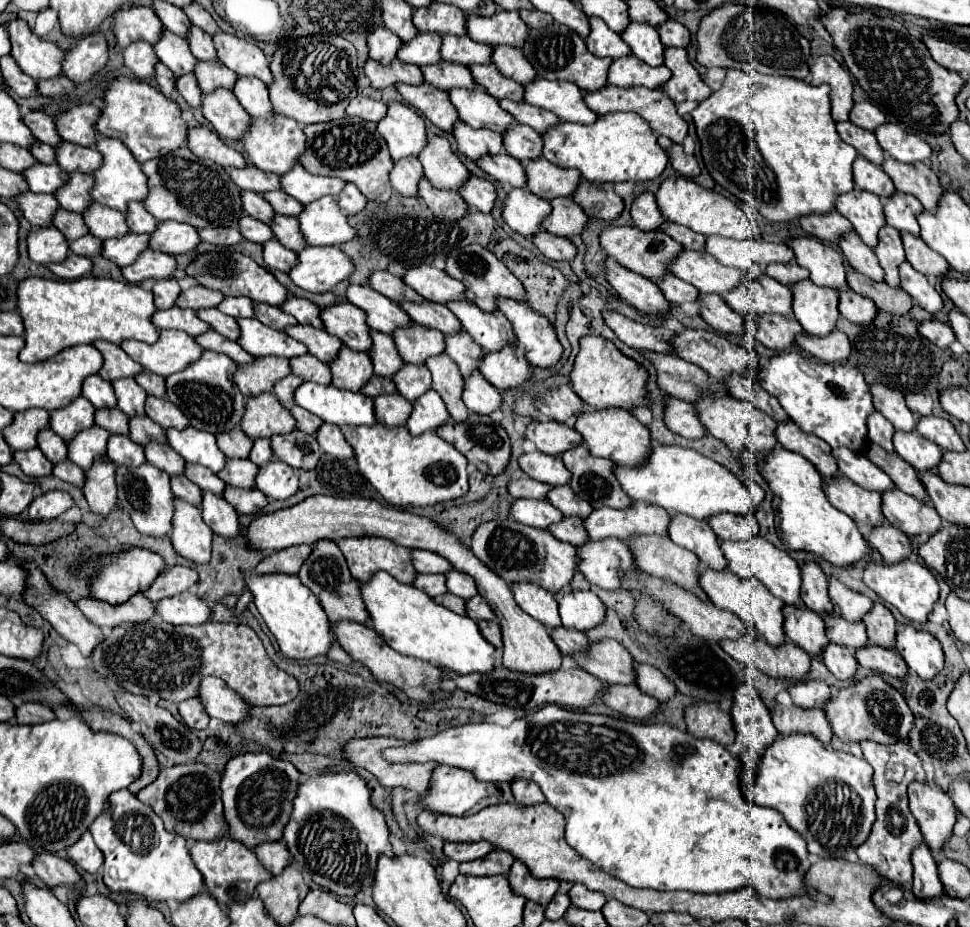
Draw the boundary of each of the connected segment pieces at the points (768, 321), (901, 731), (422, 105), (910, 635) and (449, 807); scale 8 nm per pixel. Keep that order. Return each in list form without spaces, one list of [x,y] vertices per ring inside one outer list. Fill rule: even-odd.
[[[747,315],[745,329],[751,337],[775,351],[789,349],[795,343],[795,335],[803,331],[797,319],[783,315]]]
[[[877,673],[867,675],[861,681],[855,681],[851,687],[839,689],[835,695],[831,695],[831,699],[825,703],[823,709],[833,725],[835,735],[839,737],[847,735],[855,743],[859,743],[861,739],[875,739],[885,745],[905,741],[907,733],[911,731],[911,723],[915,719],[905,697]]]
[[[397,83],[395,89],[403,95],[403,99],[411,107],[415,107],[421,115],[425,115],[441,131],[449,133],[453,123],[459,119],[455,107],[451,107],[451,101],[447,99],[447,93],[429,83],[421,83],[421,85]]]
[[[913,625],[899,627],[895,649],[901,651],[907,667],[923,679],[933,679],[943,669],[941,643],[931,633],[919,631]]]
[[[441,765],[433,771],[431,787],[423,797],[425,809],[435,811],[435,813],[447,813],[447,815],[473,815],[479,813],[485,807],[497,805],[497,803],[511,803],[513,793],[511,793],[511,783],[487,783],[475,779],[475,775],[467,769],[459,767],[449,767]]]

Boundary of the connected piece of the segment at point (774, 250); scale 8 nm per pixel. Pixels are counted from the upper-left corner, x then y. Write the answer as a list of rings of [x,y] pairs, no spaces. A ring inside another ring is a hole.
[[[709,235],[705,241],[705,251],[713,255],[719,263],[747,271],[751,265],[769,263],[791,263],[793,251],[785,243],[771,243],[759,239],[727,239],[719,235]]]

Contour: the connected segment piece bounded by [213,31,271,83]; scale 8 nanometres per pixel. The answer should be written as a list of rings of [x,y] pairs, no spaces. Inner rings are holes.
[[[221,31],[213,35],[213,45],[217,59],[237,75],[255,75],[263,83],[271,83],[269,61],[255,43]]]

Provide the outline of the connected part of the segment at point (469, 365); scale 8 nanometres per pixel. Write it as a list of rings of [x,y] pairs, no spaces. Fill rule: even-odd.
[[[457,331],[445,335],[445,353],[459,365],[463,377],[467,377],[473,369],[477,369],[477,361],[483,357],[483,349],[473,341],[467,331]]]

